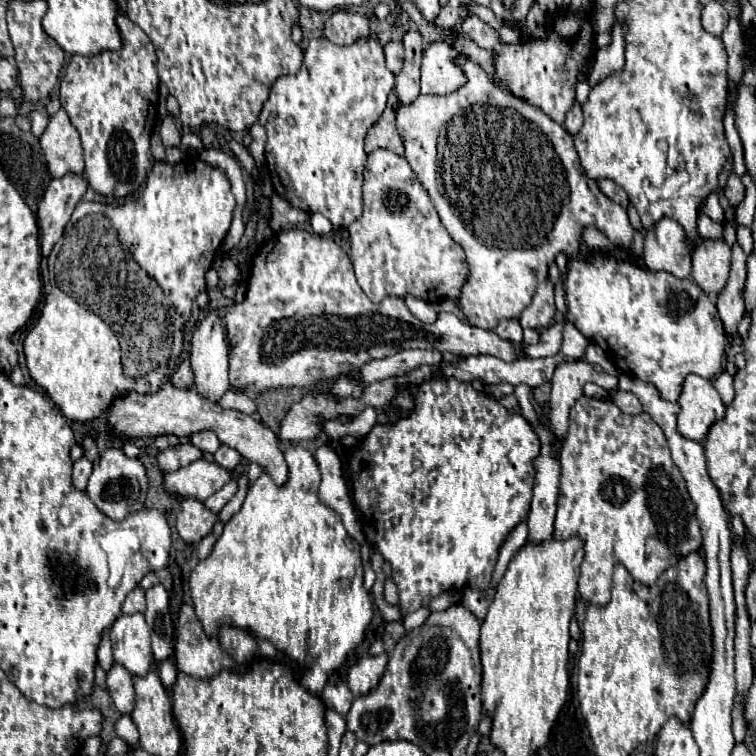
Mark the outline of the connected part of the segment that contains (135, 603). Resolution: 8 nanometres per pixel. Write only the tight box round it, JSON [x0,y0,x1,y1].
[123,588,145,614]

